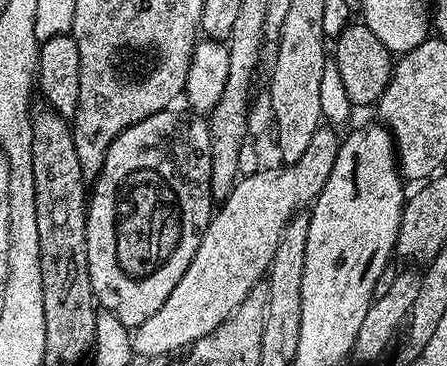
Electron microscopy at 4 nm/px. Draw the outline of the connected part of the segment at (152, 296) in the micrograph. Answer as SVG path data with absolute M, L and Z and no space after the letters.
M173 112L151 115L127 127L113 140L87 201L87 267L96 304L130 327L151 319L167 303L167 295L175 291L175 283L183 279L183 271L195 259L201 236L215 212L215 200L209 189L212 161L208 120L201 115L184 117Z

